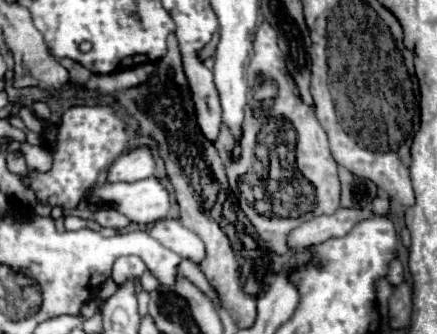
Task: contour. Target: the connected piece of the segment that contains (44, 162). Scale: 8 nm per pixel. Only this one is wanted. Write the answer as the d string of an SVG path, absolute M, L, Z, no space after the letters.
M21 143L21 151L27 157L27 167L31 171L47 173L51 169L51 153L45 147L31 147L29 143Z

